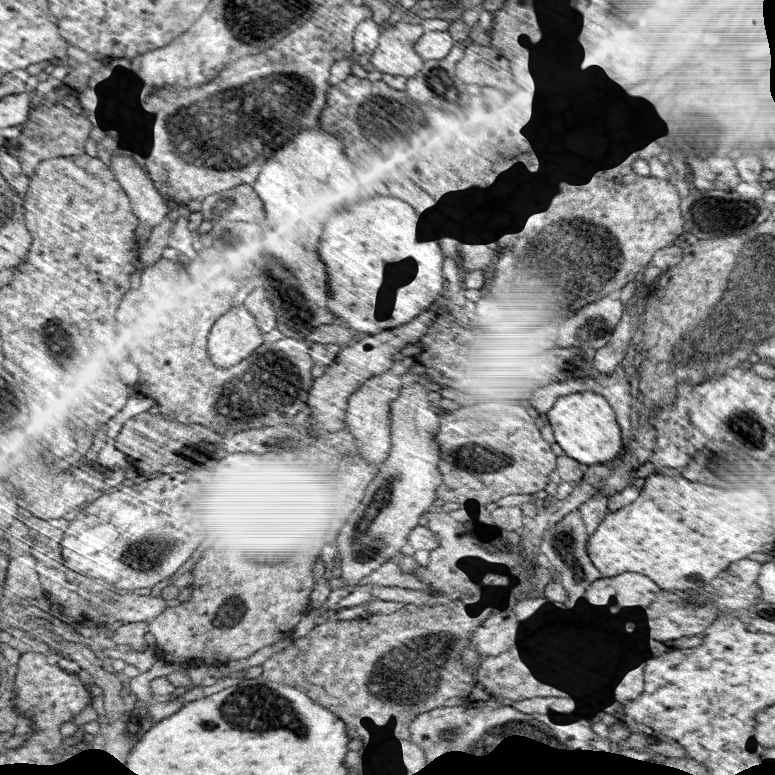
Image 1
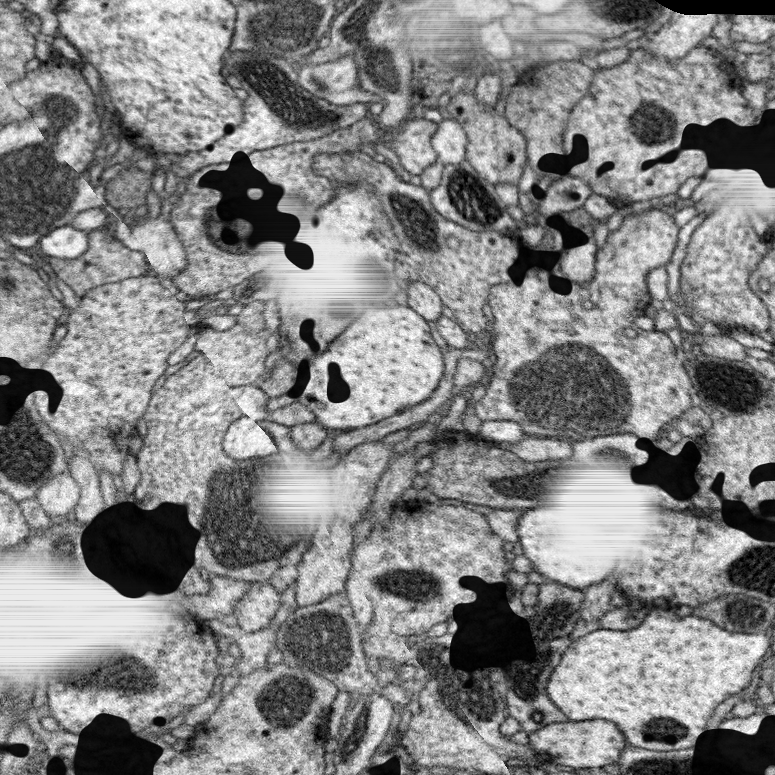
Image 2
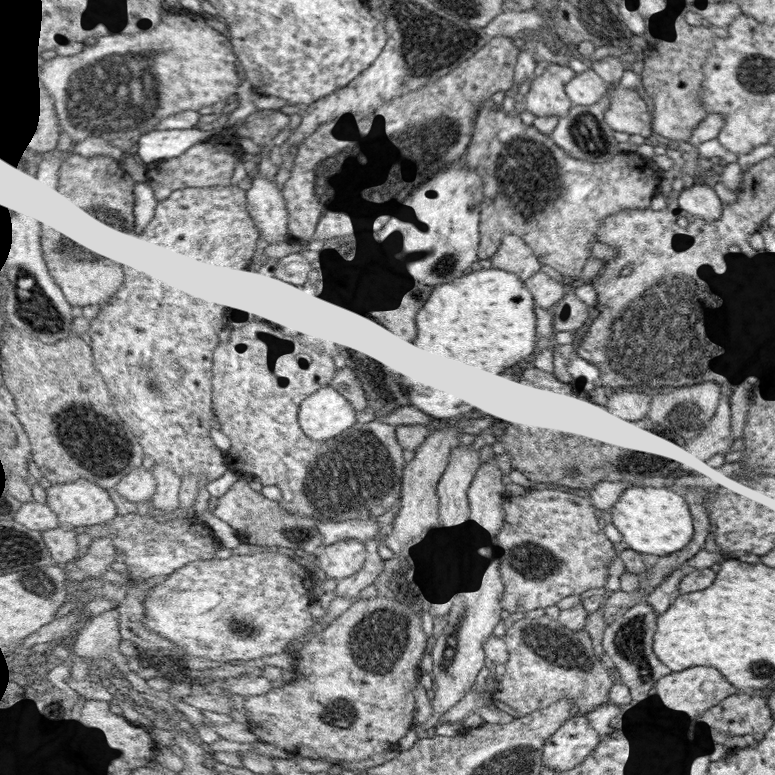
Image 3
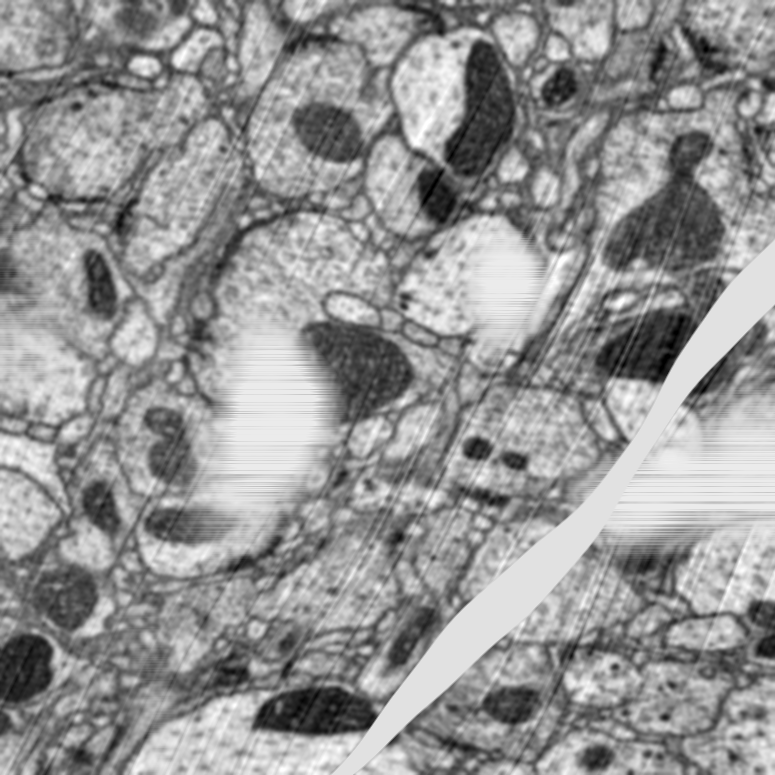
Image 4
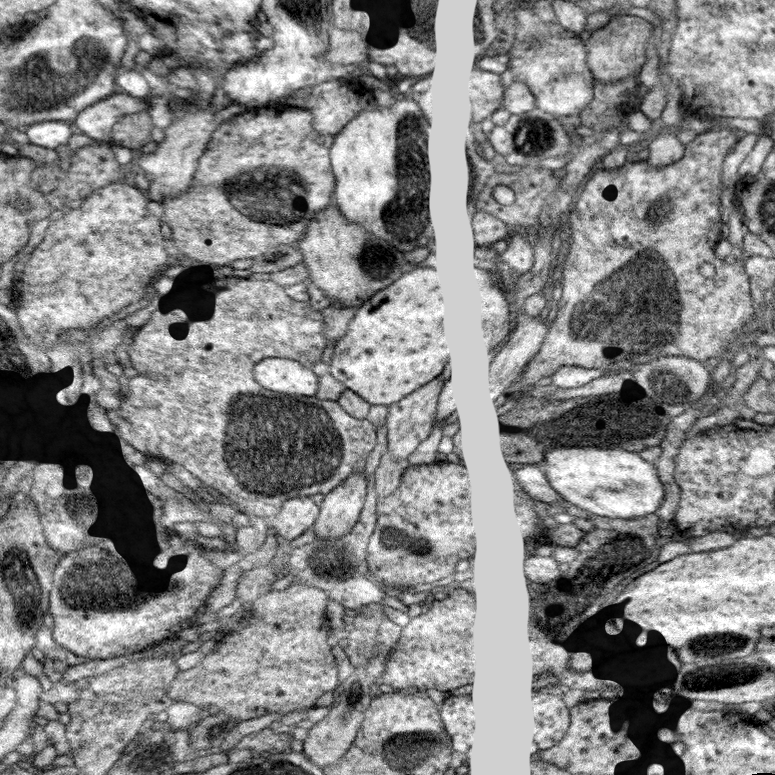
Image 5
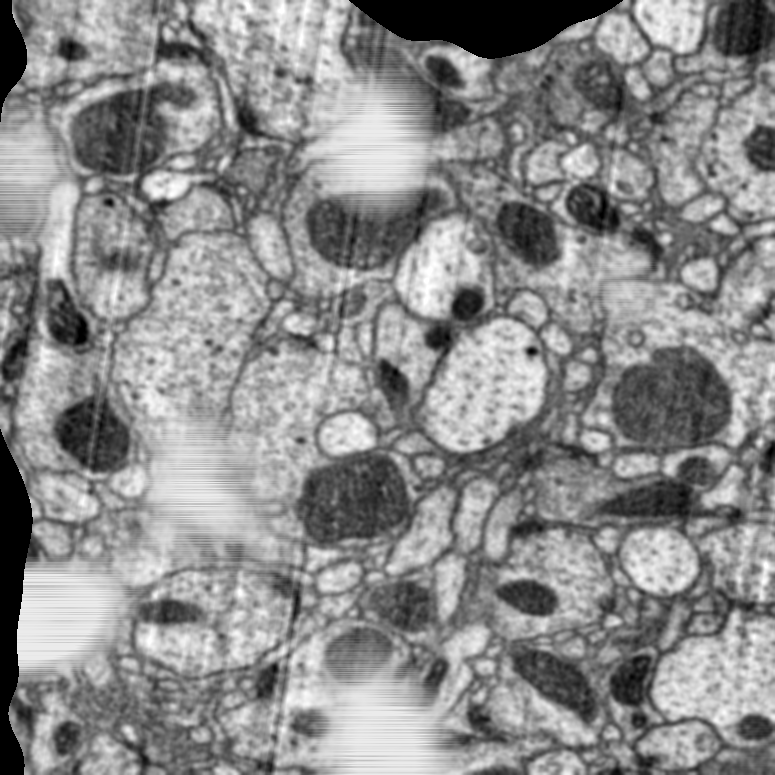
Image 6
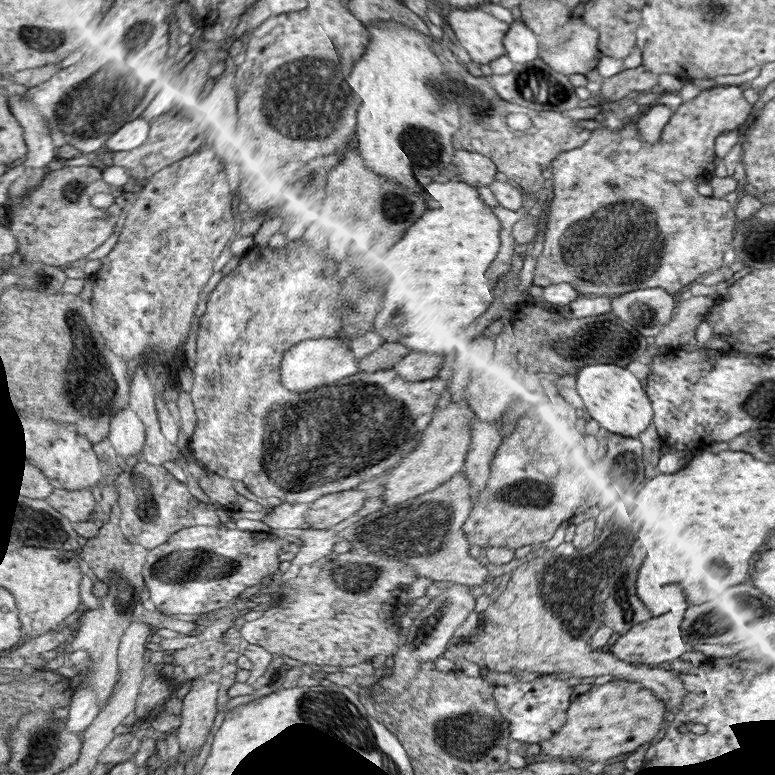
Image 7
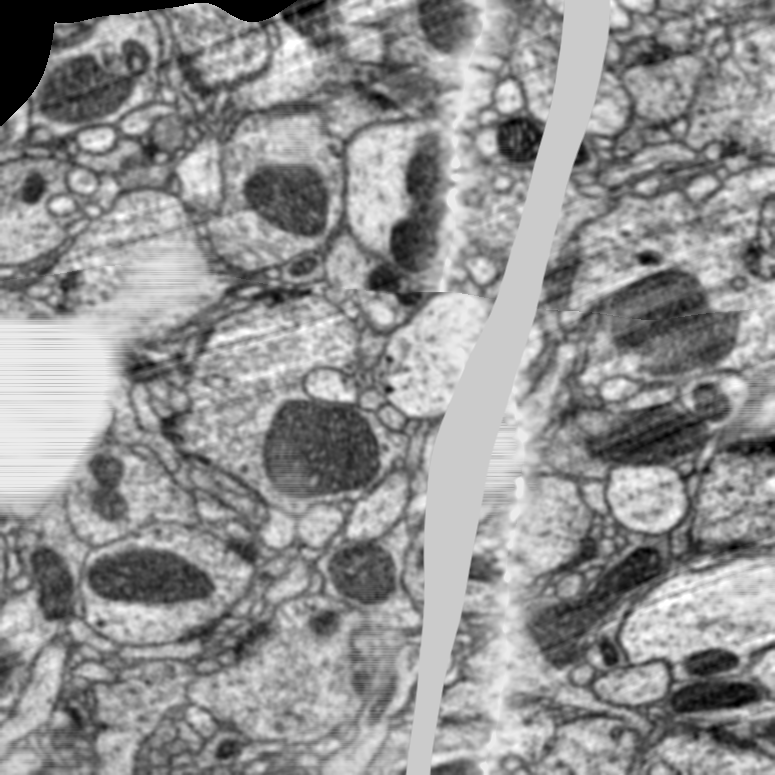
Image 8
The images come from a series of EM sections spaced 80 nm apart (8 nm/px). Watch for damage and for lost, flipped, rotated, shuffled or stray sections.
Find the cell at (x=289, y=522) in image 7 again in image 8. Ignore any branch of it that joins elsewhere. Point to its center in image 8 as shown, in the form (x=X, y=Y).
(x=281, y=529)

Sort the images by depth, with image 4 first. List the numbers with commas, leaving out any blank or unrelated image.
4, 5, 8, 7, 2, 6, 3, 1

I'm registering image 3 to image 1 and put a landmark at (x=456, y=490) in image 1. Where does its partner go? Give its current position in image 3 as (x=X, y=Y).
(x=519, y=597)

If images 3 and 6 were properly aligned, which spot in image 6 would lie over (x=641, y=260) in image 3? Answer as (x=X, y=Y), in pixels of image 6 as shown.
(x=642, y=332)

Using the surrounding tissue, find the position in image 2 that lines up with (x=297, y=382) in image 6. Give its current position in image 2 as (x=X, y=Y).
(x=206, y=392)

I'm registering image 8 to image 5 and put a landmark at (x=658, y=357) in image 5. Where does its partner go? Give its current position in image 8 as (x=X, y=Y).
(x=708, y=369)

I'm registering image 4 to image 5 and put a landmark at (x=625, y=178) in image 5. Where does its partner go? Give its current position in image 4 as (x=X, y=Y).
(x=645, y=123)

